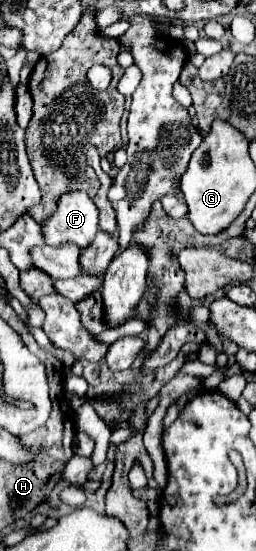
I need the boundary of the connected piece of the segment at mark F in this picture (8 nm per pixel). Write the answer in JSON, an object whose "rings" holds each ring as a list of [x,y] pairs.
{"rings":[[[67,192],[59,198],[55,212],[41,224],[45,242],[55,246],[71,240],[85,248],[99,230],[97,216],[99,212],[85,192]]]}

